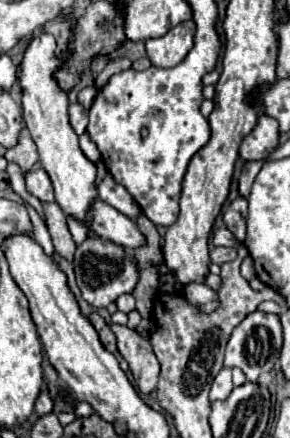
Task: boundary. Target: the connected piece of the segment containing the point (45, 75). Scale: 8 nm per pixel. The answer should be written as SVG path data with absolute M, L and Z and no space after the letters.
M40 32L38 38L30 38L22 50L18 66L18 86L24 110L24 122L38 146L40 164L52 180L56 202L64 210L82 222L88 218L90 204L98 198L94 178L96 166L82 154L78 136L68 122L68 94L56 82L56 72L62 70L62 60L56 56L56 38L48 32Z

